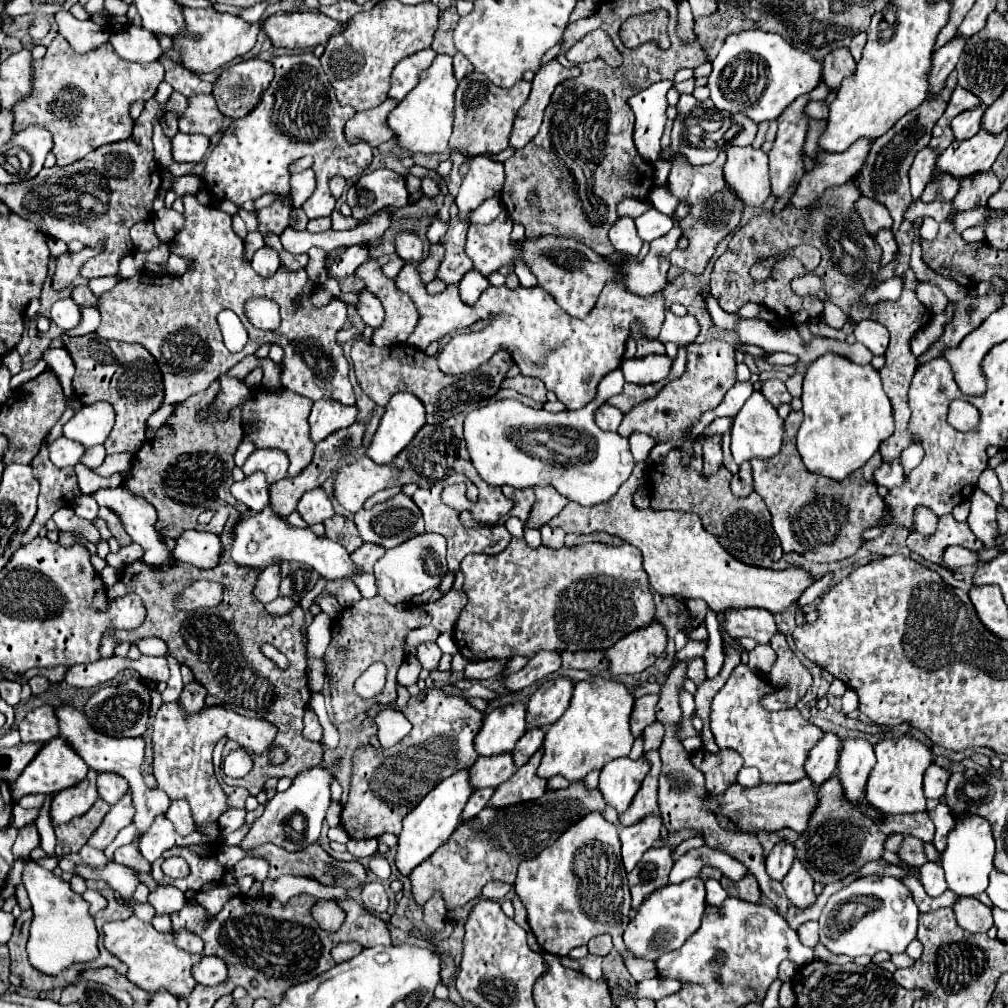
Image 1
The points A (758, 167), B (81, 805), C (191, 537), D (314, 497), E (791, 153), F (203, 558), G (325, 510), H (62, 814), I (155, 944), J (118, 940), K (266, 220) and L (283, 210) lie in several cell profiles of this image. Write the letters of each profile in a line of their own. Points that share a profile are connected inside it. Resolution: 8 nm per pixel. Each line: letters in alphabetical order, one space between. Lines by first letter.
A
B H
C F
D G
E
I J
K L

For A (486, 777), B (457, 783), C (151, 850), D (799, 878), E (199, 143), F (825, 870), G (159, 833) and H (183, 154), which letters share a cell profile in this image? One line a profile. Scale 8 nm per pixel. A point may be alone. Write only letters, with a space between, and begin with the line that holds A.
A
B
C G
D
E H
F

